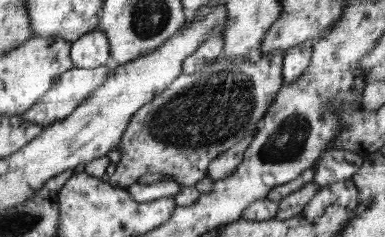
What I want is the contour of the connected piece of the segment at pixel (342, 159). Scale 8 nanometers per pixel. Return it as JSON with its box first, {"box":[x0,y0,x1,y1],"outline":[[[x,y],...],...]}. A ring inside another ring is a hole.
{"box":[312,149,363,187],"outline":[[[327,149],[316,162],[312,183],[321,187],[351,180],[359,168],[362,168],[363,158],[353,151]]]}

